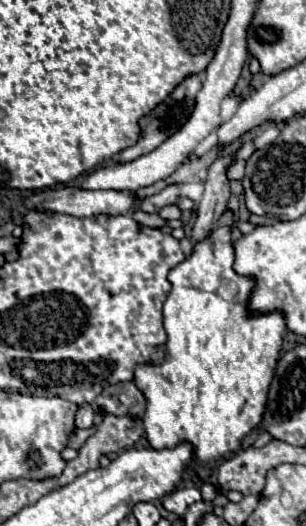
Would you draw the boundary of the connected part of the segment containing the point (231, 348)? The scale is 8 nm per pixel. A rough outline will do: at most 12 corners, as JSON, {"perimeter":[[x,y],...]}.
{"perimeter":[[232,212],[170,270],[150,448],[206,482],[262,422],[286,324],[250,316]]}

